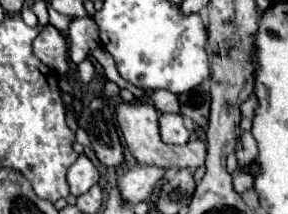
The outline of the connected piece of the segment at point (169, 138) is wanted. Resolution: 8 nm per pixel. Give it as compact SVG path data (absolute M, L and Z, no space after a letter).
M161 115L159 117L159 129L161 129L161 139L165 143L183 145L189 139L189 131L185 129L181 115Z

